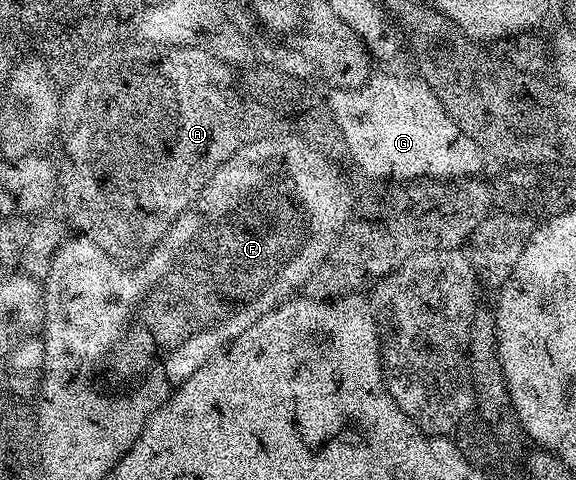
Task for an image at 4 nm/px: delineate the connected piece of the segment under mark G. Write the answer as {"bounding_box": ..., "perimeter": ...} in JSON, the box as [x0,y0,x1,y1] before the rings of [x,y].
{"bounding_box":[328,73,483,180],"perimeter":[[[375,73],[355,90],[334,90],[332,96],[329,95],[328,101],[342,133],[345,153],[386,174],[407,174],[405,177],[410,180],[461,180],[481,175],[483,151],[452,121],[448,112],[444,112],[440,100],[436,100],[436,92],[432,92],[421,77],[413,77],[397,78],[394,74]]]}

